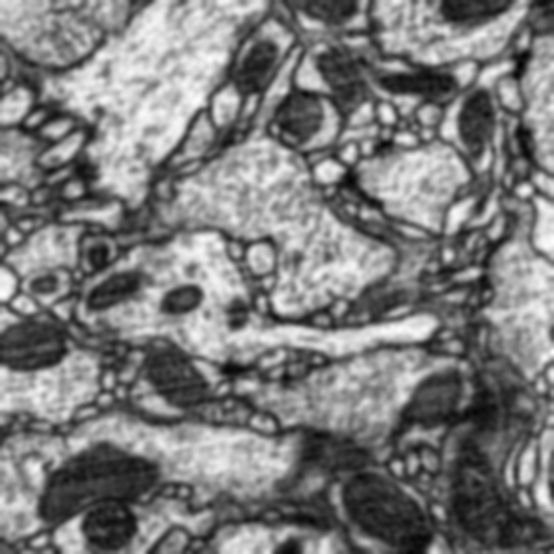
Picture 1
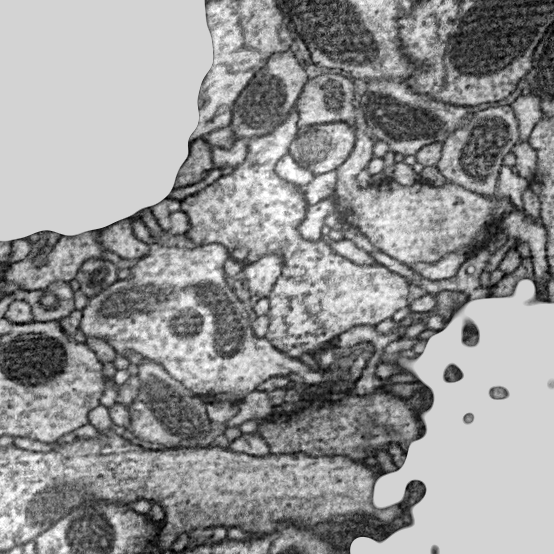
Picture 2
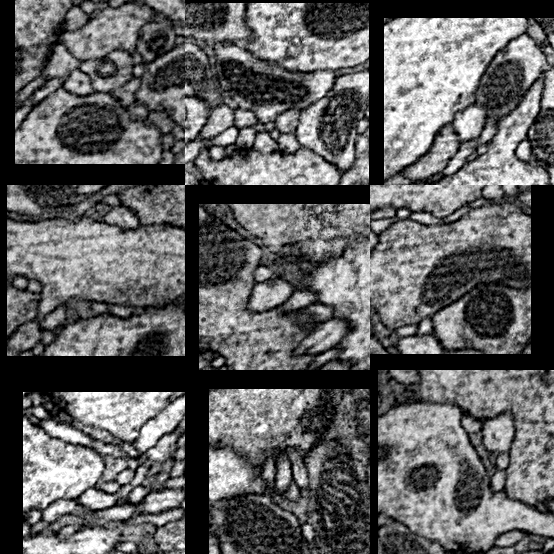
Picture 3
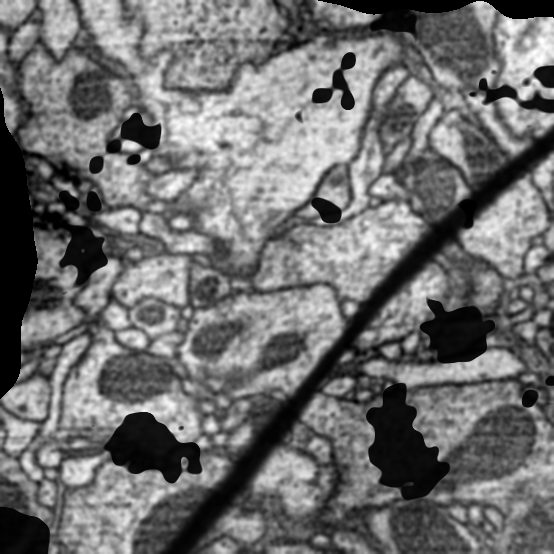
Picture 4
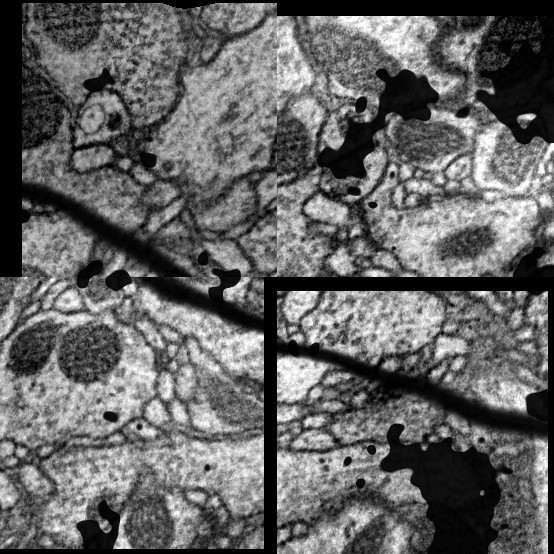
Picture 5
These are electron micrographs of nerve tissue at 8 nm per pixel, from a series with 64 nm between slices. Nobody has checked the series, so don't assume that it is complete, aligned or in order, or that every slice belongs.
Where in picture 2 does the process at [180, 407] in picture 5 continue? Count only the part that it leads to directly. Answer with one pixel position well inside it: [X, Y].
[120, 415]

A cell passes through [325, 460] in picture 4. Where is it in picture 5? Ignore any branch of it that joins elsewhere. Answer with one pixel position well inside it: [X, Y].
[318, 440]

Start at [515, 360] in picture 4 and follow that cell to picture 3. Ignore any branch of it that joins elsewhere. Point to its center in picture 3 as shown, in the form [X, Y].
[416, 464]

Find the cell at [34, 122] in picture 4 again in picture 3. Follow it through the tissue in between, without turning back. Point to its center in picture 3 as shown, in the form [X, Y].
[207, 270]

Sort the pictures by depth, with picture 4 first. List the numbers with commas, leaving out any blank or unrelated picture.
4, 1, 3, 2, 5

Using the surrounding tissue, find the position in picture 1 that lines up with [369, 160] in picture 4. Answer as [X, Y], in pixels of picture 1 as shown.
[231, 99]

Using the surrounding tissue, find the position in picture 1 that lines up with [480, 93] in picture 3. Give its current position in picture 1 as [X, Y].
[231, 78]

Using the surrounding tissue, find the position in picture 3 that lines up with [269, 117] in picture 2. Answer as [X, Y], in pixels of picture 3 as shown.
[509, 104]

